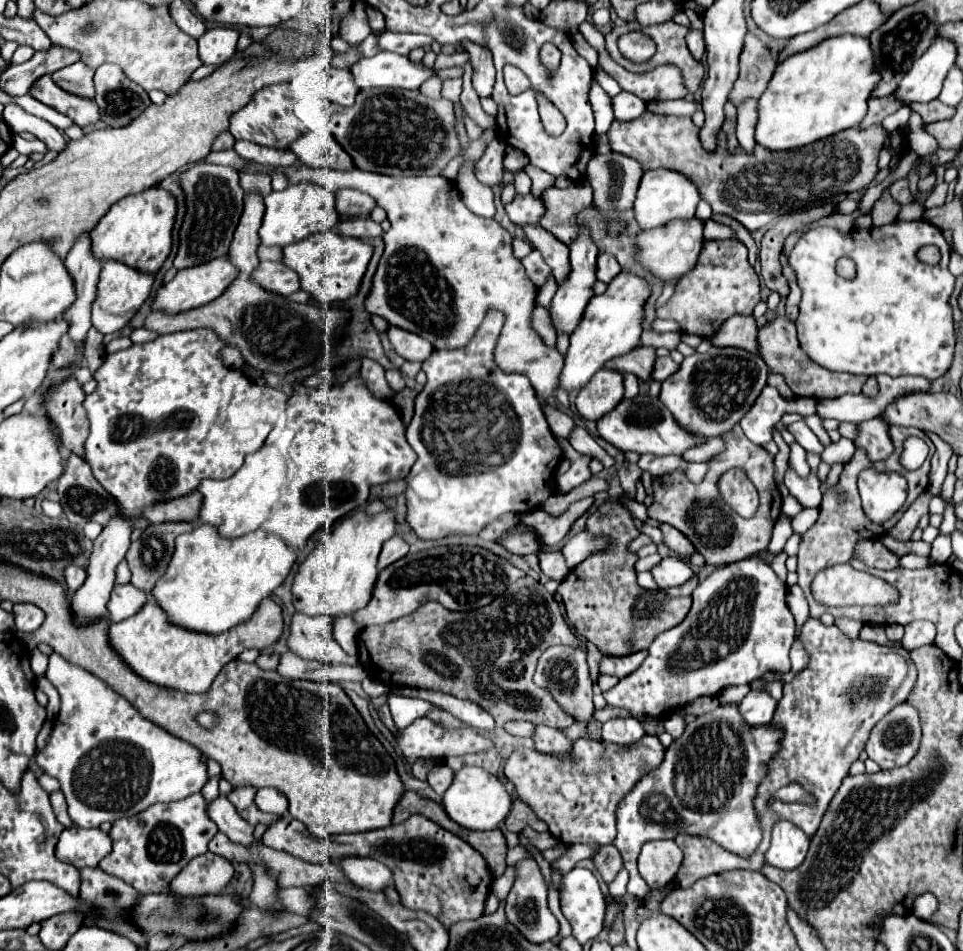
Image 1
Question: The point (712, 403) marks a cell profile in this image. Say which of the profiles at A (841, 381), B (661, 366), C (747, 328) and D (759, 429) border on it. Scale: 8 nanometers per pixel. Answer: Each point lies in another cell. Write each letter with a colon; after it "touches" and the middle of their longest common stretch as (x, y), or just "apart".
A: touches (765, 363)
B: touches (671, 374)
C: touches (738, 347)
D: touches (752, 404)

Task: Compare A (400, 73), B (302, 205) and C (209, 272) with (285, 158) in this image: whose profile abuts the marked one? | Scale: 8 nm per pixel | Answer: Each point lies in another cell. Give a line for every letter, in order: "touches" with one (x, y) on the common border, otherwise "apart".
A: apart
B: apart
C: apart

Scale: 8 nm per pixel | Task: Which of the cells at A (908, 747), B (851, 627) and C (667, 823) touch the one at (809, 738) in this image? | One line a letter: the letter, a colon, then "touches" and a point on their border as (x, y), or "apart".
A: touches (879, 720)
B: touches (844, 633)
C: touches (768, 761)

